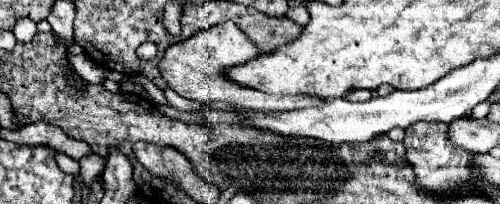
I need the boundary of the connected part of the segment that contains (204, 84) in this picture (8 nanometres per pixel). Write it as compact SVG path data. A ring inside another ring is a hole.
M223 22L211 28L205 28L197 34L193 34L189 40L177 42L165 50L165 56L157 62L157 68L165 82L183 98L197 100L197 102L227 102L227 104L241 104L253 110L265 110L265 112L275 112L275 110L295 110L295 108L305 108L305 106L319 106L323 100L317 100L313 96L271 96L263 94L257 90L241 88L229 80L225 80L223 70L249 62L251 58L257 58L257 46L241 34L237 24L233 22Z

